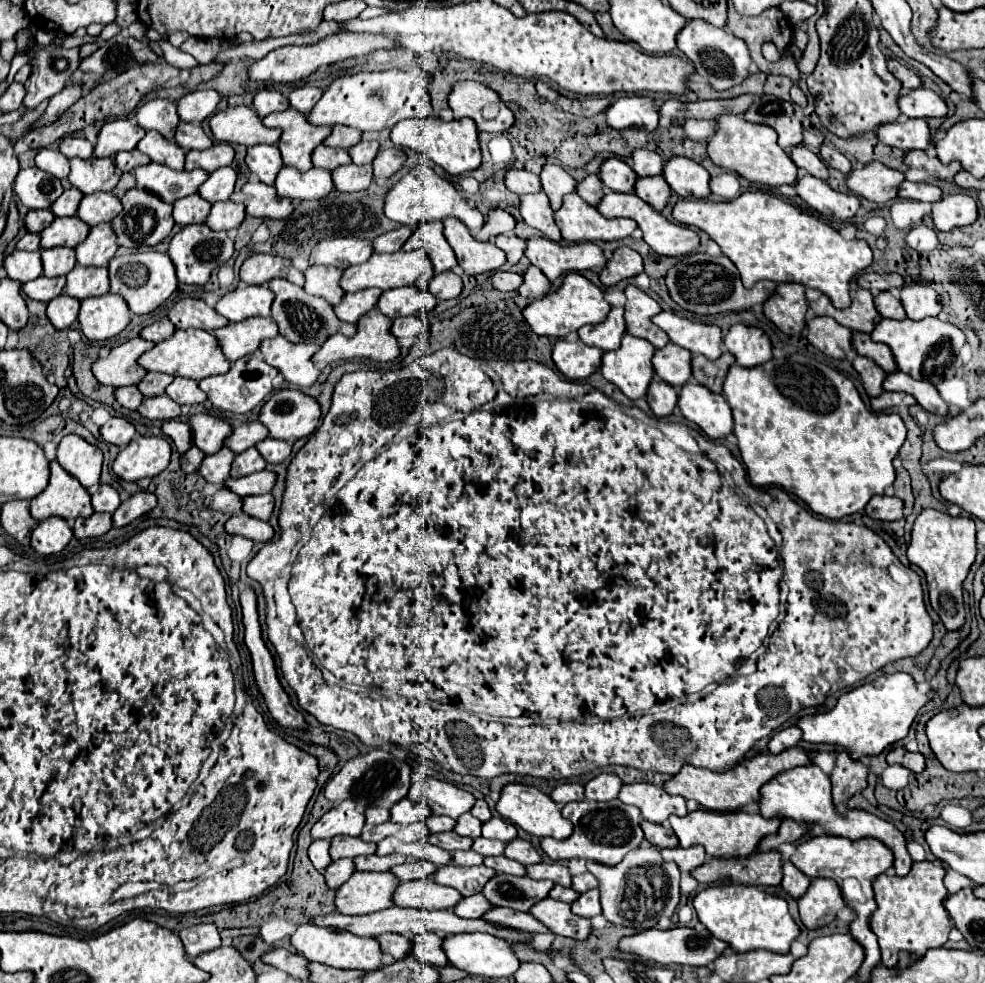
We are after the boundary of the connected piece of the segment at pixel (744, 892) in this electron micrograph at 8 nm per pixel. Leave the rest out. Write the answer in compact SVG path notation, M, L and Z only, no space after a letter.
M728 883L720 887L706 887L694 897L698 919L716 937L726 941L736 953L766 949L772 953L788 953L790 943L798 937L800 929L788 913L788 903L782 897L762 893L758 887Z

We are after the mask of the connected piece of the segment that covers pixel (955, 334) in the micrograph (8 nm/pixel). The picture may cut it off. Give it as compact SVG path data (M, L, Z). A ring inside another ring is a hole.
M926 317L922 321L882 319L872 331L872 341L880 341L890 347L896 367L900 371L912 375L914 379L922 379L932 385L938 385L940 381L952 379L954 375L958 375L962 367L960 351L966 343L966 335L958 327L946 321L940 321L936 317Z

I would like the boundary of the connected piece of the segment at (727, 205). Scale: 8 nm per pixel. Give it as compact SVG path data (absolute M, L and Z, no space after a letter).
M746 191L734 201L682 199L674 205L672 217L682 225L694 225L706 231L722 253L734 261L746 289L762 279L802 283L804 287L822 291L836 309L846 309L850 305L848 283L872 263L872 249L866 241L848 241L818 217L806 215L762 191Z

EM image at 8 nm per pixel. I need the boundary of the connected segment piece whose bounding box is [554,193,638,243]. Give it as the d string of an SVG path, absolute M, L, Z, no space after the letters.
M578 193L564 197L562 207L554 213L562 239L578 241L620 241L638 227L632 219L606 219L596 207L590 207Z

